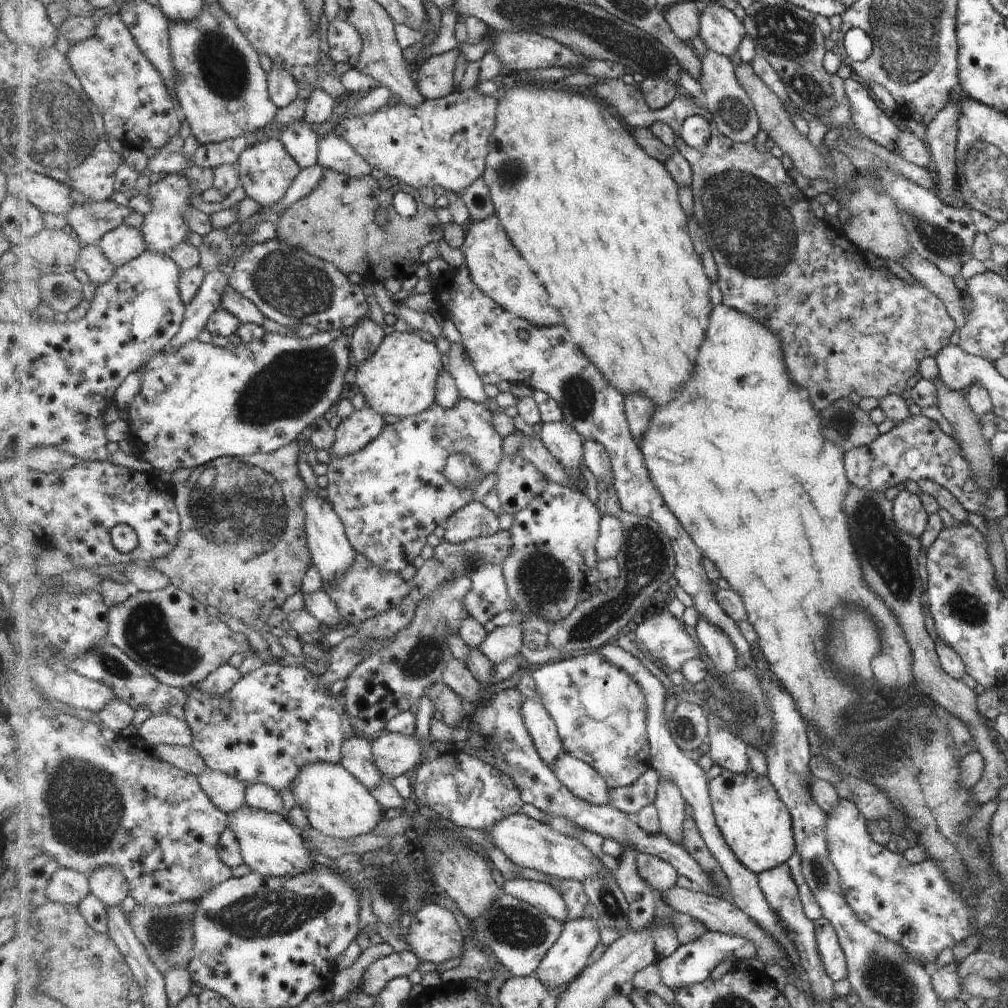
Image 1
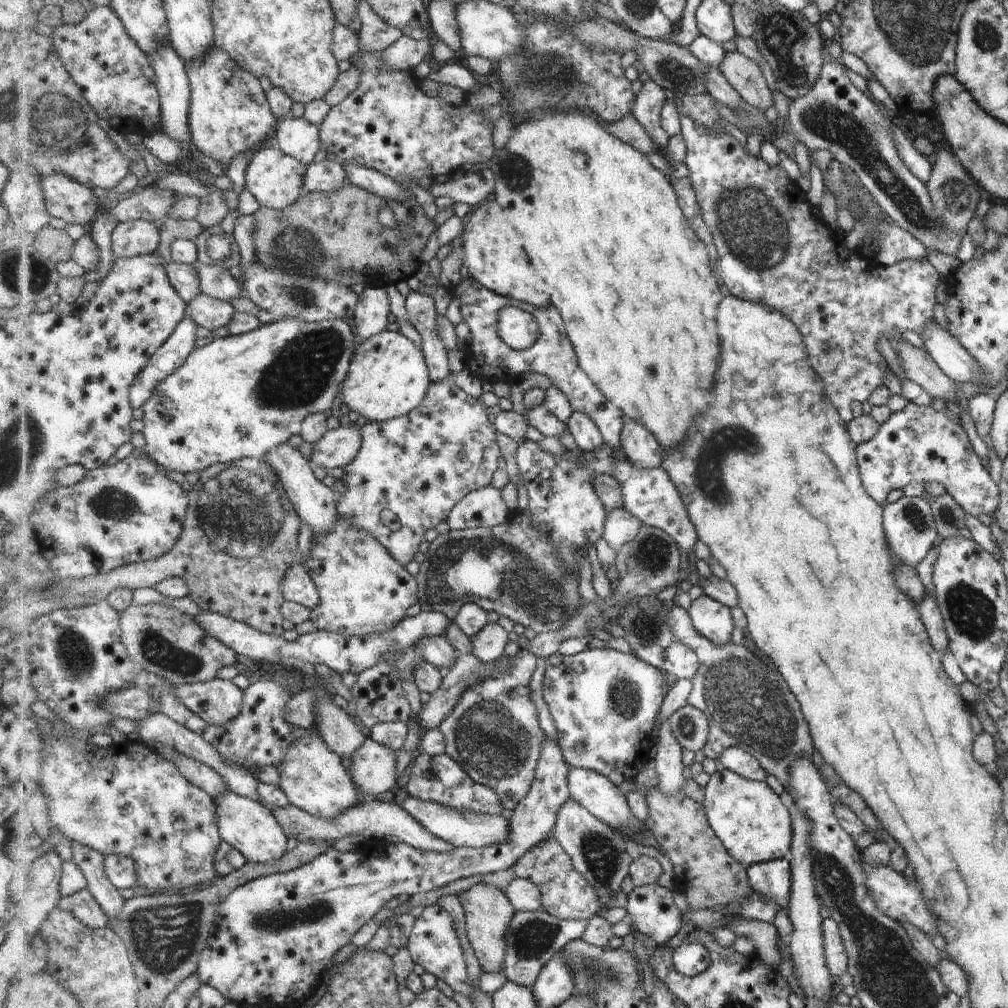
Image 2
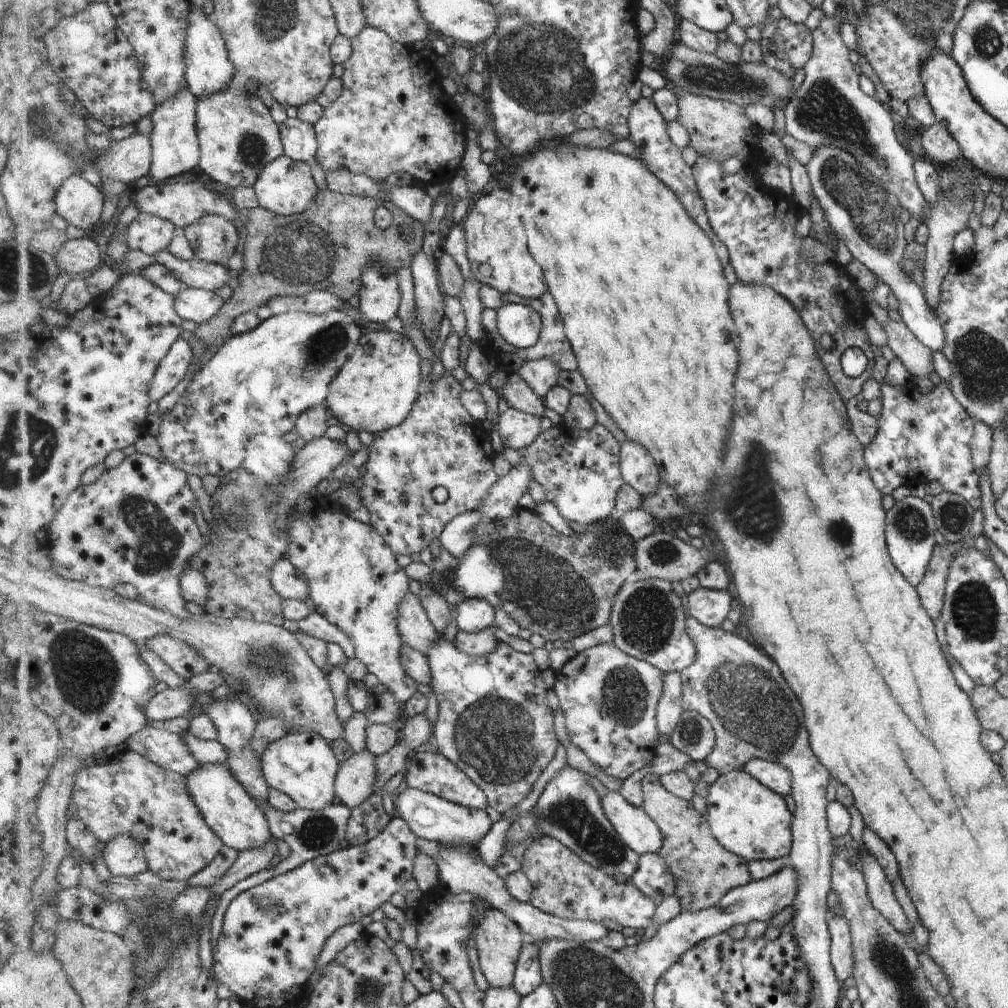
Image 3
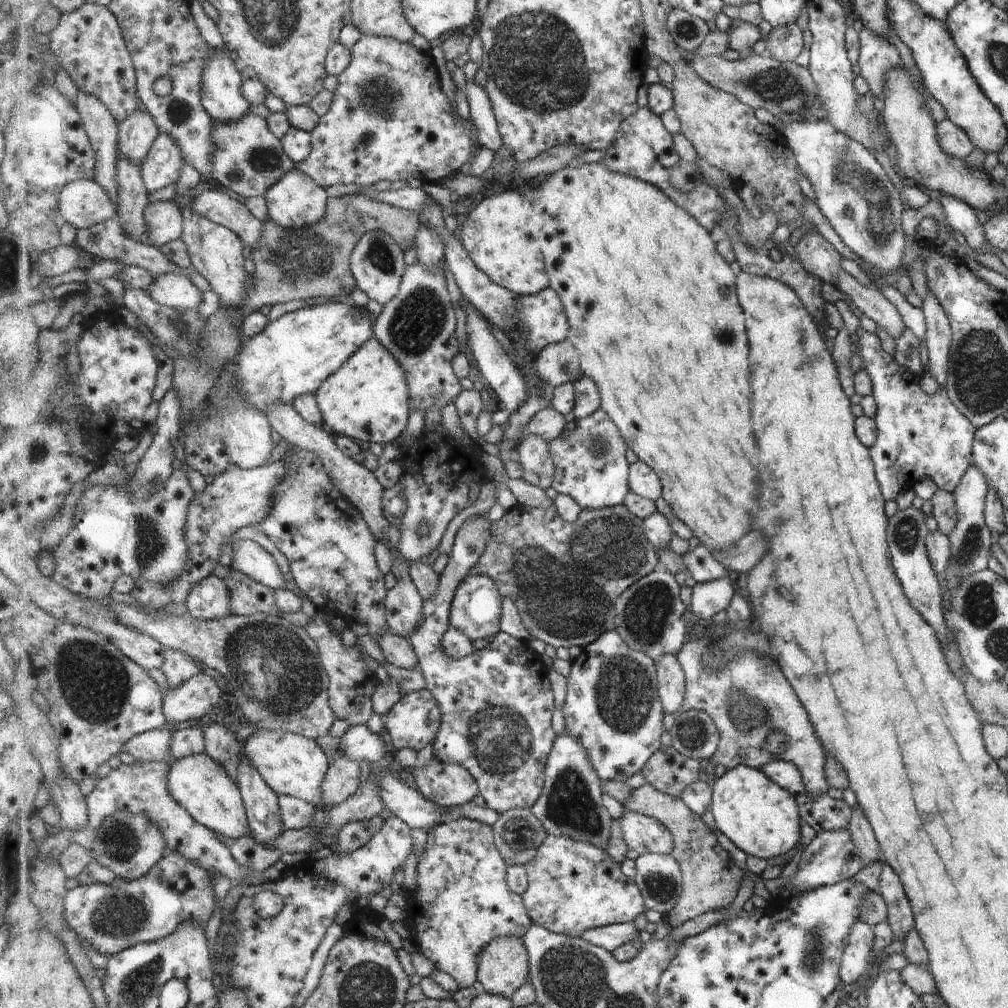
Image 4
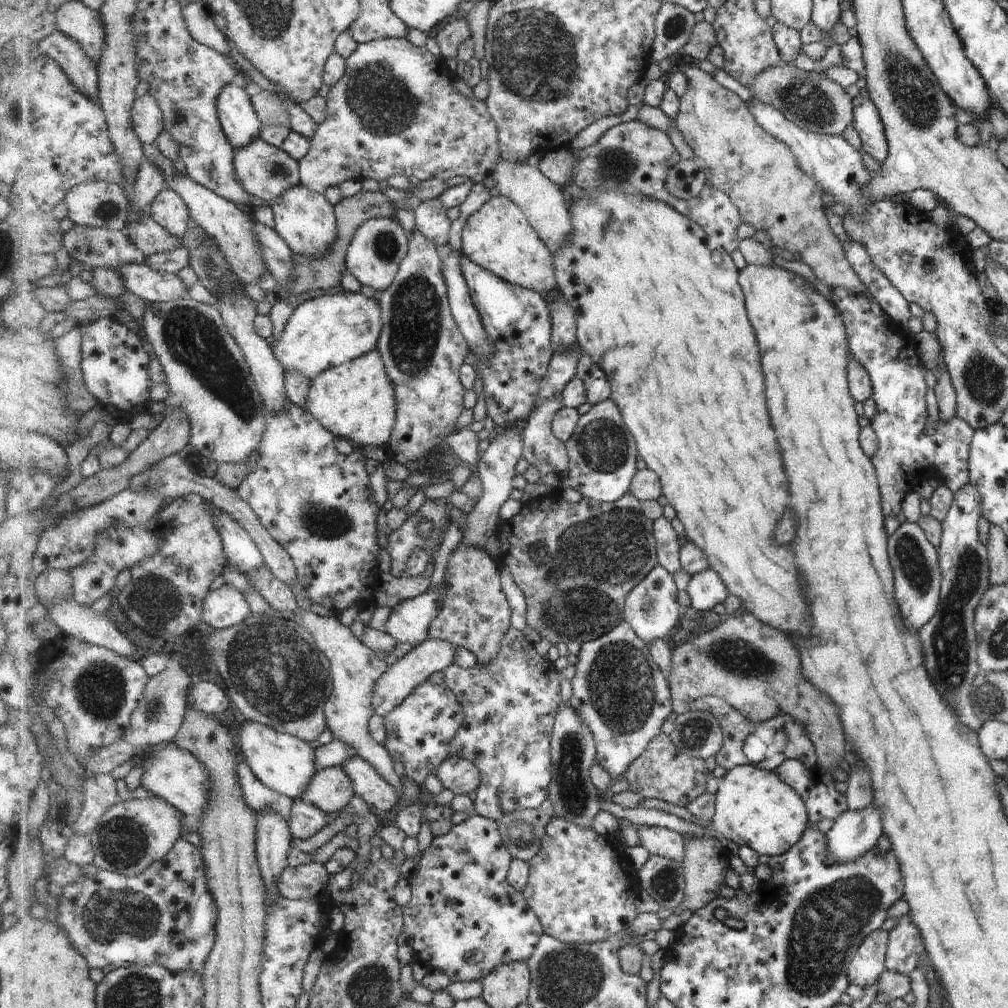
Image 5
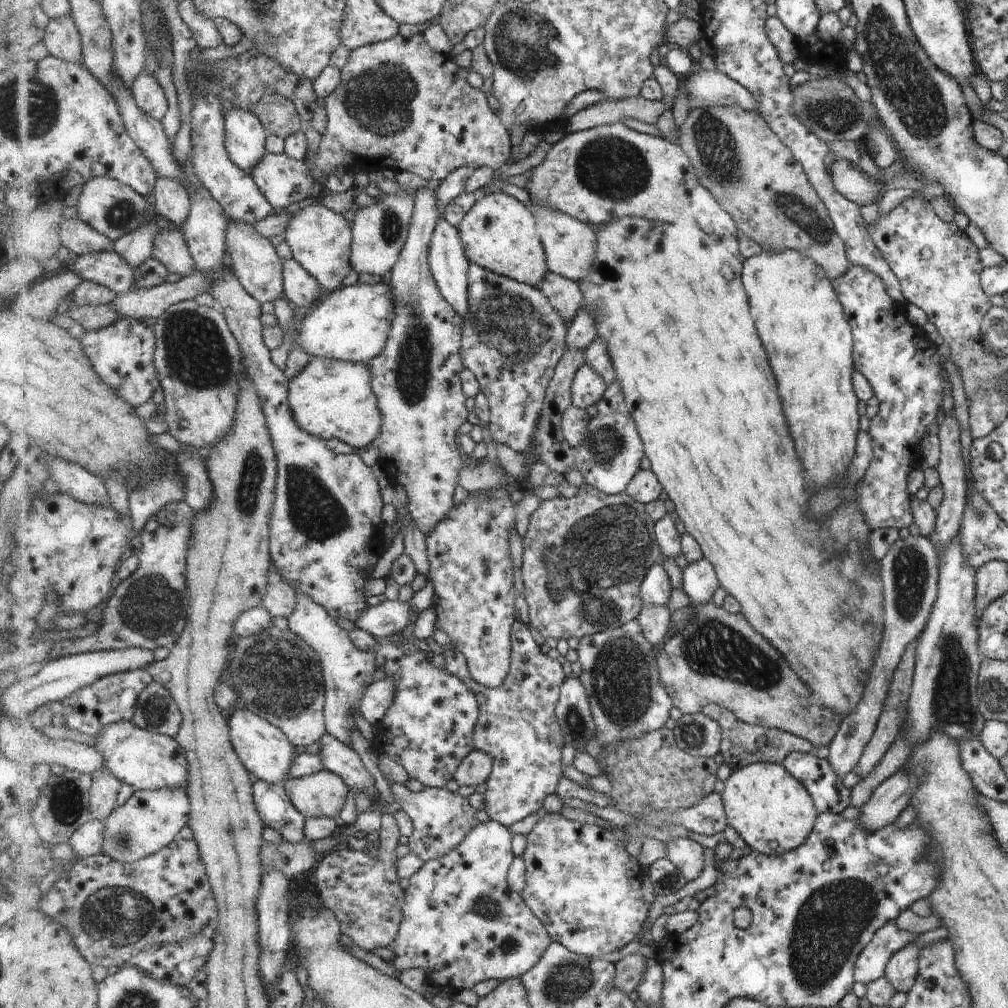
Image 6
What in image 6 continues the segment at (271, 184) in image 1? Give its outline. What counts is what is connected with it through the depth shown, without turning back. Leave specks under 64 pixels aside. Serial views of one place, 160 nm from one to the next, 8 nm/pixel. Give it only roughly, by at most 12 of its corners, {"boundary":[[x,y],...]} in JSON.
{"boundary":[[317,202],[284,237],[325,293],[356,285],[352,228]]}

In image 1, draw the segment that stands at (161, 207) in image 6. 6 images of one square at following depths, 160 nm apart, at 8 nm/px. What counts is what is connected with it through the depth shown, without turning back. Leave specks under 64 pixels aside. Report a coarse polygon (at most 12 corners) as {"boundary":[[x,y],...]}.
{"boundary":[[121,225],[99,242],[120,267],[148,250],[144,232]]}

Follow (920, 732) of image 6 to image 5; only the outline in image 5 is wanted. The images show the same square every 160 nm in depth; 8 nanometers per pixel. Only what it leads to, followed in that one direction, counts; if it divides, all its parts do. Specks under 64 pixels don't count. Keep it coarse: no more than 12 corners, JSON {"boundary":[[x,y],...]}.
{"boundary":[[952,493],[936,548],[940,591],[916,634],[945,706],[971,732],[980,670],[973,613],[988,584],[980,499]]}

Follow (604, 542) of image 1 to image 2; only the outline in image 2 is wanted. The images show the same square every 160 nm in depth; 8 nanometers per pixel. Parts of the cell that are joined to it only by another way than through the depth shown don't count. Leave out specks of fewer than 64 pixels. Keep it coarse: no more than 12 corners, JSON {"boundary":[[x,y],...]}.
{"boundary":[[627,509],[608,514],[603,538],[618,551],[637,538],[641,520]]}

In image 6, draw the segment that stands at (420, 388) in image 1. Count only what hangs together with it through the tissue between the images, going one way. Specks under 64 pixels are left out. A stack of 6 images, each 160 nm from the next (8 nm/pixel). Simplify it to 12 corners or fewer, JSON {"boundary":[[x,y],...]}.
{"boundary":[[313,357],[290,380],[300,427],[369,448],[383,418],[366,363]]}

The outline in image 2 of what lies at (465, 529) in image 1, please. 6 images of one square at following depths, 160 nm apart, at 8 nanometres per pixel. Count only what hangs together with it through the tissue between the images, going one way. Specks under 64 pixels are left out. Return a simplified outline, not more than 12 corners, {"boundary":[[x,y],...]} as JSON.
{"boundary":[[501,489],[470,492],[447,521],[453,531],[496,527],[511,515]]}

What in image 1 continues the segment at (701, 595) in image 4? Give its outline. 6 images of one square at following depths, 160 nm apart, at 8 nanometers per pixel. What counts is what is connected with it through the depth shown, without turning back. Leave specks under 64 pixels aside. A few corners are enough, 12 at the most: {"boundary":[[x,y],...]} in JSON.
{"boundary":[[699,614],[696,636],[719,673],[737,668],[738,650]]}

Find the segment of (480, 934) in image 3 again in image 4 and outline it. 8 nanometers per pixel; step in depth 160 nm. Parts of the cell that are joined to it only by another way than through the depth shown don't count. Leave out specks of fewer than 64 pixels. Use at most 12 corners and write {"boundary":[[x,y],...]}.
{"boundary":[[492,940],[478,986],[510,999],[530,978],[524,940]]}

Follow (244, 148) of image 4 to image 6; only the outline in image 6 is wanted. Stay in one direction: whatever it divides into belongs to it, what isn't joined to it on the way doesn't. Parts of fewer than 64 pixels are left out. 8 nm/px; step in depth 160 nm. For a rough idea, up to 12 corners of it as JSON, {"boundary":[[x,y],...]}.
{"boundary":[[265,155],[249,174],[276,209],[320,193],[308,162]]}

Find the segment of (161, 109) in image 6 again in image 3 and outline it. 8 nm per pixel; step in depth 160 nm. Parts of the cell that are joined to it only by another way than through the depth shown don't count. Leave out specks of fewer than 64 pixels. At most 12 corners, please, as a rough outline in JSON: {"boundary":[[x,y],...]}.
{"boundary":[[135,132],[98,160],[125,184],[152,170],[152,140]]}

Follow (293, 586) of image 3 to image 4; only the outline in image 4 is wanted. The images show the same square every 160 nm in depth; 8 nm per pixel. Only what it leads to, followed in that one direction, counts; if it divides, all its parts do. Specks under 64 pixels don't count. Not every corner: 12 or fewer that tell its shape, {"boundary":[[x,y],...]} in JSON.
{"boundary":[[249,539],[231,546],[235,569],[273,590],[285,589],[281,568]]}

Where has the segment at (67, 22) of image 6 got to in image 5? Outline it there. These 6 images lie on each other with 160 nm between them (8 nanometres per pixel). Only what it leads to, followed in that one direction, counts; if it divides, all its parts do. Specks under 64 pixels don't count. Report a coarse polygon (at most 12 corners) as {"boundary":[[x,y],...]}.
{"boundary":[[58,30],[32,50],[56,60],[80,91],[100,100],[98,64]]}

